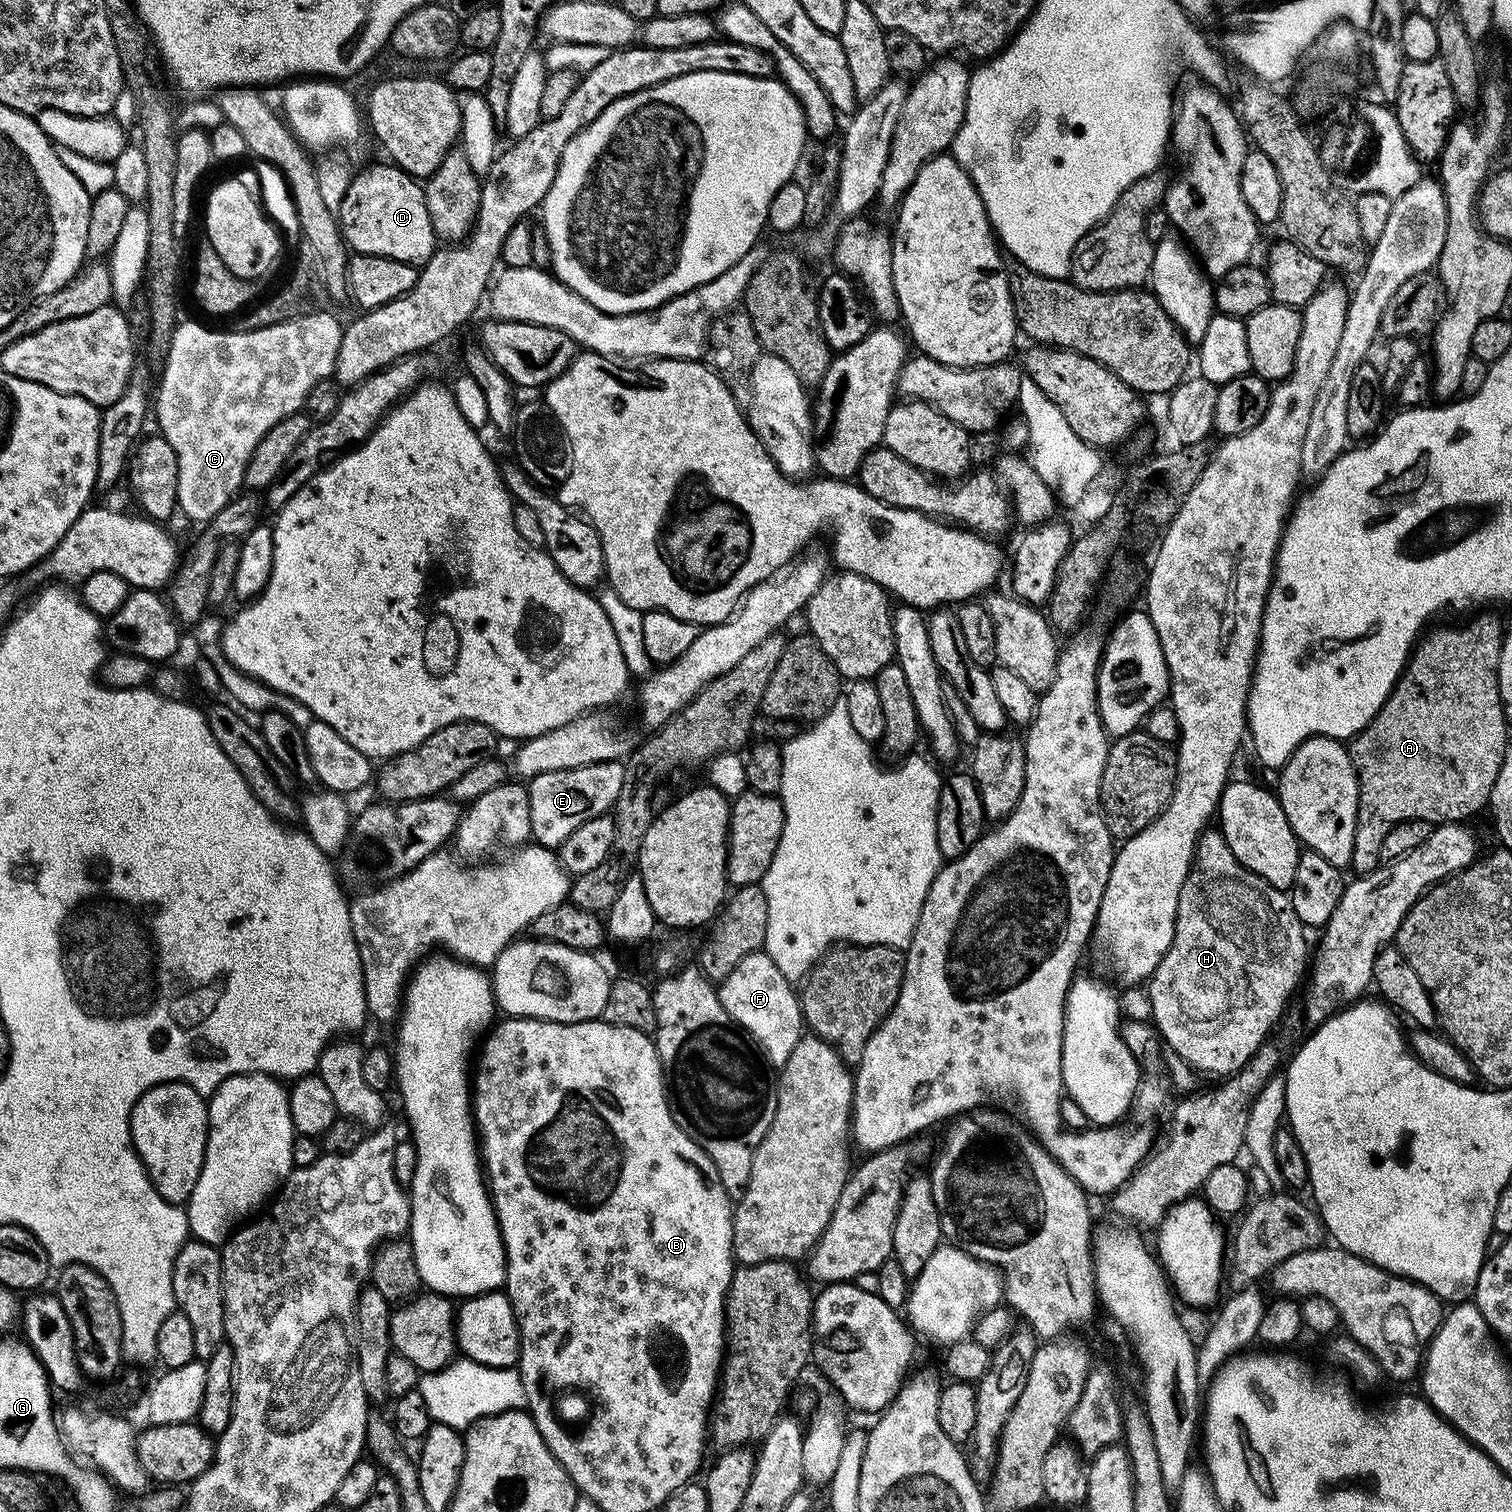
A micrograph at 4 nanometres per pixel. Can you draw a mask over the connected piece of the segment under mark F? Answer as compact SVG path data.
M761 950L746 954L746 958L734 966L730 978L719 981L718 991L722 1006L726 1006L726 1014L730 1014L734 1022L738 1022L755 1038L768 1063L783 1066L802 1035L800 997L793 981L786 979L767 952Z

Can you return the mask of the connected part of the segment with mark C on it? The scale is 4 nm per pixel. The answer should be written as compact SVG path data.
M312 310L294 320L287 320L269 328L259 328L253 332L235 330L215 332L214 329L207 328L204 324L195 324L192 320L186 321L185 324L183 322L176 324L167 353L162 360L164 373L160 376L160 389L157 392L155 389L154 392L154 420L160 423L159 431L164 439L170 442L170 446L174 446L174 454L178 458L178 498L176 503L179 511L185 512L190 519L211 522L238 495L244 488L246 462L250 462L250 454L254 450L254 446L258 446L258 442L262 442L262 434L266 434L266 430L270 430L270 426L274 426L274 422L282 422L282 418L301 411L310 390L314 390L314 386L318 382L329 379L335 373L342 324L339 324L330 313L316 311Z

